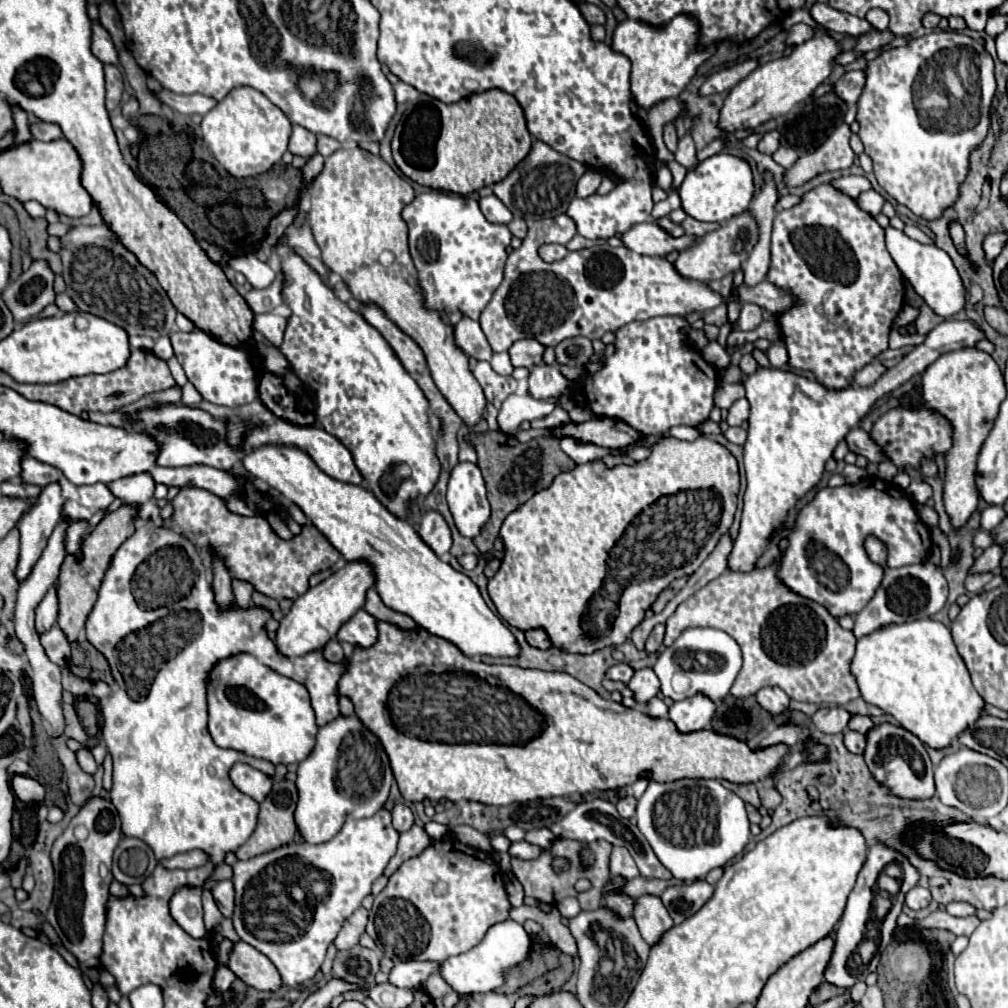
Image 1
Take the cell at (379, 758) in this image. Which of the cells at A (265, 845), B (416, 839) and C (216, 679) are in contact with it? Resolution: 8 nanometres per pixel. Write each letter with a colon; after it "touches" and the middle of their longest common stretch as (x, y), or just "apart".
A: touches (294, 809)
B: apart
C: touches (313, 747)

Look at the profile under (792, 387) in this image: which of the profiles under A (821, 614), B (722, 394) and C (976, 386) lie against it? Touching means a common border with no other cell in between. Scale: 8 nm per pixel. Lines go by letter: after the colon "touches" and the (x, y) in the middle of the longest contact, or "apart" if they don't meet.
A: touches (740, 571)
B: touches (744, 389)
C: touches (945, 353)

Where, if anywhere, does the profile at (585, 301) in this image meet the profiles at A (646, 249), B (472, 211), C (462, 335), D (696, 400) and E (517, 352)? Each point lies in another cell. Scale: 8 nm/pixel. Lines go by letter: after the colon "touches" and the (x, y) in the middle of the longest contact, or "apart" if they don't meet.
A: touches (648, 255)
B: touches (496, 288)
C: touches (485, 336)
D: touches (649, 318)
E: touches (527, 338)

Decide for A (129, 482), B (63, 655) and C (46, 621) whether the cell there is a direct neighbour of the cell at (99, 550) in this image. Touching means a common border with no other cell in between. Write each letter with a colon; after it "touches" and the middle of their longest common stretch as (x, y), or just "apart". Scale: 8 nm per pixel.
A: touches (129, 505)
B: touches (64, 632)
C: touches (58, 602)

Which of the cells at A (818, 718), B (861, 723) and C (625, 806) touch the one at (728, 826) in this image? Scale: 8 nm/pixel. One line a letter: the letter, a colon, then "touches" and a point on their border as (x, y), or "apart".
A: apart
B: apart
C: touches (635, 808)

